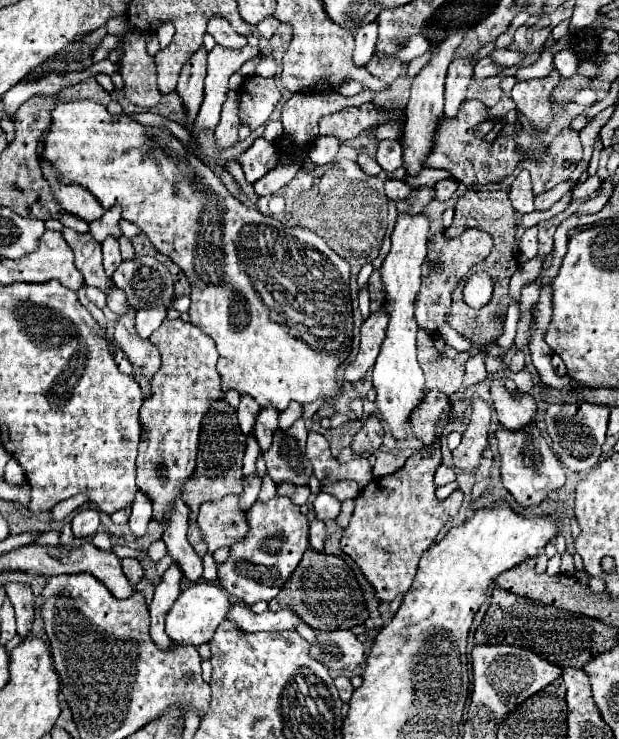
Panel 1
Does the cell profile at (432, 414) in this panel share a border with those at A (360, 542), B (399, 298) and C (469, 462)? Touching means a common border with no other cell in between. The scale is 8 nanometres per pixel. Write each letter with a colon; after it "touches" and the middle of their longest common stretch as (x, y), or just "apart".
A: touches (437, 424)
B: touches (415, 408)
C: apart

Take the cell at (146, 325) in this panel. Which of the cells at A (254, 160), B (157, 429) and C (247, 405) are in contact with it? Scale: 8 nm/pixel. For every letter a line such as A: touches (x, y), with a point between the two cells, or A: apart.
A: apart
B: touches (156, 329)
C: apart

